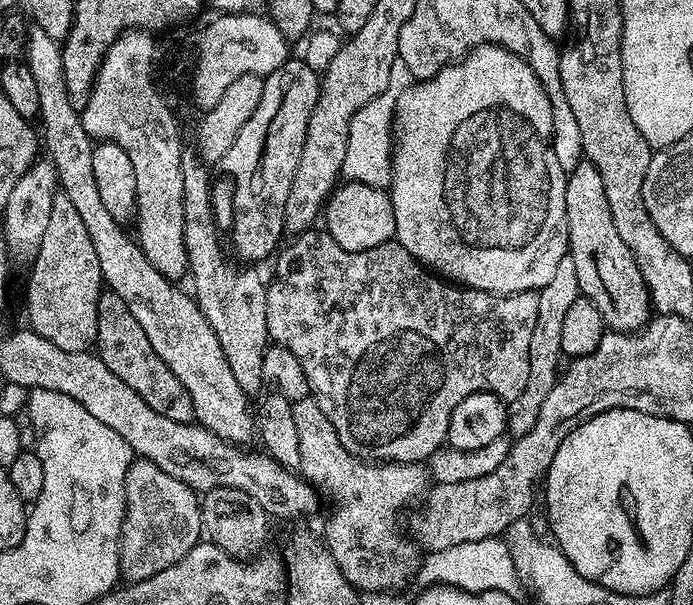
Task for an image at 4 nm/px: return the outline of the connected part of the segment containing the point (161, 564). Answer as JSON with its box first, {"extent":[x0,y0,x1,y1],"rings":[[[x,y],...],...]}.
{"extent":[120,458,201,582],"rings":[[[143,458],[133,459],[124,483],[124,525],[120,535],[121,577],[128,582],[150,578],[166,570],[166,566],[174,566],[174,562],[181,560],[195,544],[201,543],[201,507],[201,497],[190,486],[186,486],[186,482],[172,478],[170,474],[166,474],[166,470],[154,466],[154,462]]]}

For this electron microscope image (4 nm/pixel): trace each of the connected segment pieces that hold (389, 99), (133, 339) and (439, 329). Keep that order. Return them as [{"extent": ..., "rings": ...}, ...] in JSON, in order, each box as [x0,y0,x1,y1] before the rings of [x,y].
[{"extent":[343,58,414,189],"rings":[[[397,58],[394,62],[394,70],[390,70],[390,82],[388,88],[378,94],[378,98],[370,98],[358,114],[350,122],[350,138],[346,142],[346,162],[343,175],[349,181],[387,189],[392,183],[392,150],[394,147],[394,121],[396,119],[396,107],[401,92],[410,87],[414,77],[410,74],[410,66]]]},{"extent":[94,290,193,422],"rings":[[[109,290],[101,291],[98,298],[98,334],[94,348],[102,362],[106,362],[106,366],[110,366],[110,370],[114,370],[114,374],[118,374],[118,378],[122,378],[122,382],[126,382],[126,386],[130,386],[130,390],[134,390],[134,394],[138,394],[138,398],[150,406],[150,410],[158,410],[162,418],[174,418],[174,422],[189,422],[193,419],[192,403],[190,394],[186,394],[186,386],[182,386],[182,382],[174,378],[170,366],[166,366],[166,362],[154,354],[154,346],[150,346],[146,330],[142,330],[134,314],[126,310],[126,302]]]},{"extent":[266,231,539,464],"rings":[[[316,231],[299,233],[289,248],[284,246],[279,249],[275,257],[276,273],[267,281],[266,326],[269,337],[290,350],[298,362],[302,362],[311,395],[318,402],[322,414],[330,418],[330,426],[334,426],[338,442],[346,446],[350,454],[360,460],[389,464],[418,464],[427,461],[429,456],[445,447],[454,406],[458,406],[462,398],[470,398],[470,394],[475,392],[493,392],[499,400],[511,402],[518,398],[518,394],[522,394],[522,390],[526,390],[526,382],[530,378],[530,337],[534,334],[534,322],[538,322],[539,291],[497,296],[494,292],[465,288],[433,274],[423,264],[419,264],[401,244],[389,242],[370,250],[351,252],[342,250],[342,246],[338,246],[338,242],[334,242],[327,231]]]}]

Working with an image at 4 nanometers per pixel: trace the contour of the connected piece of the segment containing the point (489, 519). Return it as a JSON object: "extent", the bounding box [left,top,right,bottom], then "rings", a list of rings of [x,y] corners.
{"extent":[411,313,670,552],"rings":[[[659,313],[651,317],[643,328],[636,333],[614,332],[611,330],[605,331],[602,341],[598,344],[598,349],[594,350],[594,354],[588,354],[580,357],[575,357],[565,370],[557,377],[556,384],[547,394],[546,399],[542,402],[542,407],[538,412],[537,421],[534,426],[522,437],[517,437],[513,443],[510,451],[507,452],[505,461],[502,466],[498,466],[498,470],[494,470],[494,474],[482,474],[482,478],[470,478],[466,482],[458,482],[457,484],[436,484],[435,487],[427,493],[426,499],[423,501],[424,509],[421,510],[420,515],[413,518],[411,535],[421,549],[428,552],[444,550],[448,546],[454,546],[455,543],[475,542],[478,539],[490,539],[492,537],[499,537],[501,534],[507,533],[511,524],[525,519],[529,515],[528,511],[532,508],[532,499],[537,499],[538,487],[541,482],[547,477],[549,466],[554,460],[554,455],[558,452],[558,447],[565,441],[570,433],[577,429],[578,426],[585,424],[590,418],[596,417],[600,413],[604,413],[610,409],[634,409],[639,413],[653,414],[655,417],[668,417],[666,412],[666,402],[668,402],[668,364],[670,364],[670,352],[668,352],[668,324],[660,324],[664,320],[664,313]]]}

